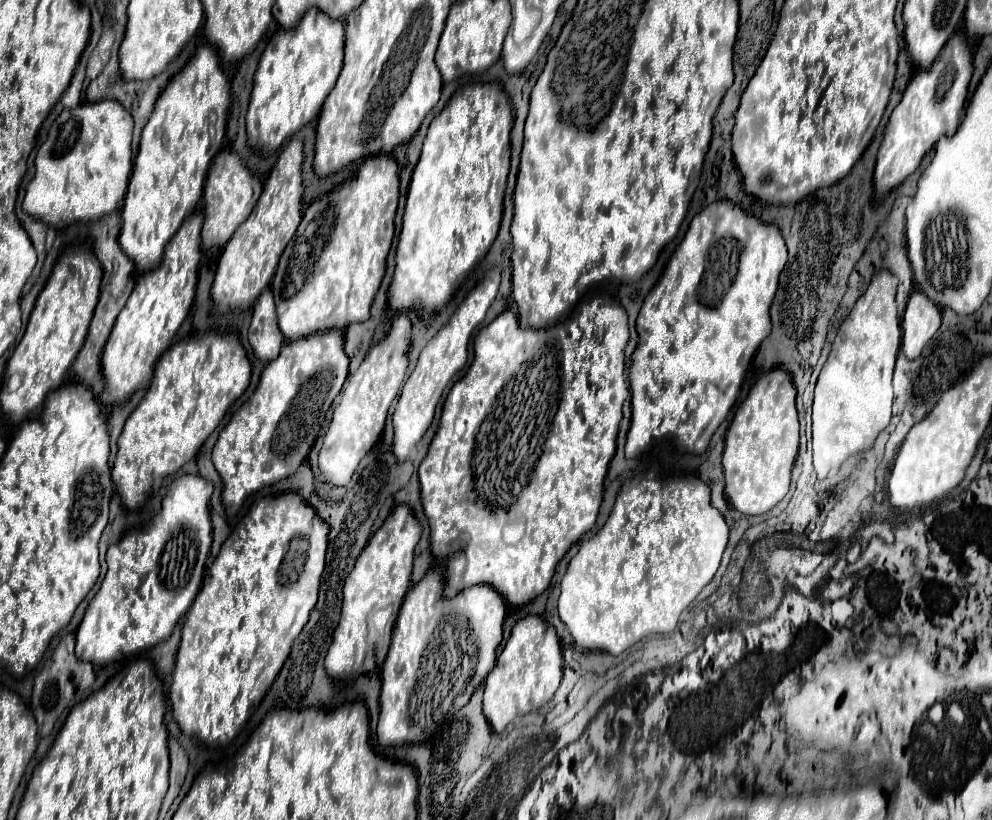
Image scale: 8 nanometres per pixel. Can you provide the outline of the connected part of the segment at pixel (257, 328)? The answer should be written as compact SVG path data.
M266 288L260 294L260 298L254 306L252 324L248 330L248 342L262 362L274 360L280 352L282 334L276 328L276 308L274 308L270 288Z

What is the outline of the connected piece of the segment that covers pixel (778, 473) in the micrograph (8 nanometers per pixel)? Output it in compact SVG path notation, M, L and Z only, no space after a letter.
M774 368L756 380L746 400L734 414L724 446L724 478L730 504L744 516L770 512L788 492L790 470L798 452L796 388L790 372Z

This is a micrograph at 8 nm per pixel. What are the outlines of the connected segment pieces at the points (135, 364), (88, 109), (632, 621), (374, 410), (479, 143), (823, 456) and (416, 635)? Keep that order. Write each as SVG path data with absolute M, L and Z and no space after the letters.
M192 214L182 222L182 228L170 240L164 250L158 268L144 272L136 280L136 288L128 298L126 306L116 318L112 334L102 354L102 374L106 380L106 392L100 394L104 406L124 402L134 390L150 384L152 370L162 352L170 346L170 340L186 320L196 292L198 264L202 258L200 230L204 224L202 214Z
M102 100L102 102L86 102L78 108L64 110L56 122L52 124L46 142L40 146L36 156L36 174L32 182L26 186L26 196L22 208L34 218L64 228L68 222L76 220L96 220L116 208L118 198L124 194L128 186L128 176L132 170L132 116L124 110L118 100Z
M654 474L634 476L634 478L630 478L622 484L606 524L590 540L582 542L578 554L570 560L568 570L566 570L566 574L562 578L562 584L560 584L560 598L558 598L560 620L566 624L570 636L574 638L574 642L580 648L584 648L584 650L602 650L602 652L608 652L612 656L620 656L630 646L634 646L636 642L640 642L640 640L644 640L652 634L670 634L670 632L674 632L682 612L694 602L694 598L700 594L700 590L714 578L714 574L720 566L722 554L726 550L726 542L728 542L728 526L724 522L724 516L716 508L712 508L710 488L698 476L692 476L692 474L688 474L688 476L654 476Z
M394 318L388 326L384 338L368 350L356 372L348 376L342 388L342 398L332 414L332 422L324 436L320 450L320 470L332 486L346 486L358 468L358 462L370 452L370 448L380 440L388 408L398 396L408 370L408 348L410 348L410 318Z
M498 82L458 88L444 106L444 110L432 120L424 140L420 162L414 168L412 182L408 188L404 228L396 250L396 272L388 294L388 306L392 310L416 306L420 308L420 316L424 320L430 320L436 308L444 306L452 298L464 276L468 276L468 272L490 250L502 220L502 200L510 170L512 122L514 114L510 98Z
M888 270L872 276L870 286L840 324L830 356L820 370L812 410L814 470L820 478L838 470L846 458L870 448L892 418L892 372L902 340L896 286L898 280Z
M432 568L430 572L426 572L424 578L410 588L410 592L406 594L404 604L402 604L402 608L398 612L398 620L396 620L396 626L394 626L394 632L392 632L392 644L390 644L388 656L386 656L384 666L382 666L382 694L380 694L380 722L378 722L378 742L382 746L412 744L412 742L428 740L436 732L436 720L444 720L444 718L452 716L452 712L460 710L462 706L466 706L470 702L470 698L476 692L476 688L484 682L484 678L494 668L496 648L502 642L502 624L504 624L504 618L506 618L506 602L504 602L502 594L496 592L492 586L486 586L486 584L470 586L468 590L458 592L454 598L446 598L444 596L444 570L440 570L440 568Z

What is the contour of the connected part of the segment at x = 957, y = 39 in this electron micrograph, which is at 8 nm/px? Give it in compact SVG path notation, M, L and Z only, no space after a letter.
M954 34L944 44L938 60L926 70L916 70L908 82L900 104L890 114L888 126L884 130L884 140L878 150L876 170L874 170L874 190L880 200L894 186L900 186L906 176L910 176L922 156L938 142L940 136L952 136L960 126L960 112L966 102L968 84L972 78L972 50L964 34Z

